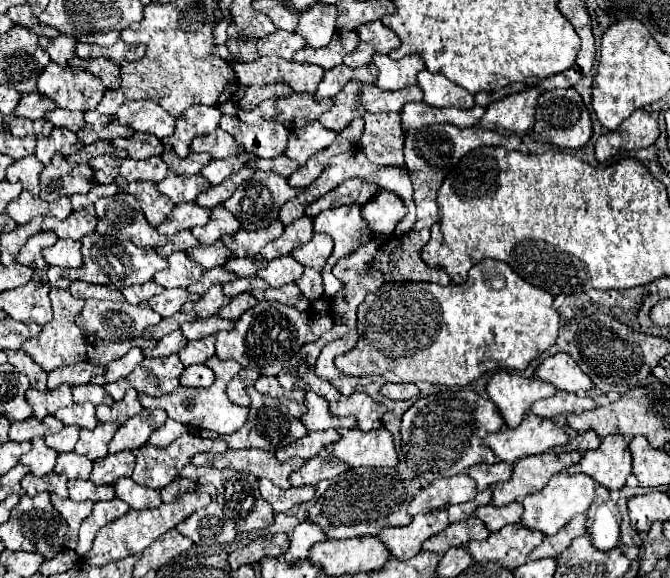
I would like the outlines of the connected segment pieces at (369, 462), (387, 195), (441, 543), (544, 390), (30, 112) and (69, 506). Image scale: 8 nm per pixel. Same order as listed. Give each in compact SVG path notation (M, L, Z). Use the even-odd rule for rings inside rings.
M380 427L368 433L360 429L340 431L340 441L320 451L322 459L342 459L350 467L396 467L398 455L394 451L392 435Z
M378 191L376 197L362 207L362 217L368 221L368 227L380 233L392 233L404 215L406 207L402 199L390 191Z
M468 517L460 523L452 523L446 531L430 537L424 541L422 549L424 551L434 551L438 555L444 555L450 547L456 545L466 545L472 539L486 539L490 535L488 527L484 525L484 521L480 521L478 517Z
M498 371L490 377L486 391L490 395L490 401L494 401L500 409L506 425L516 427L528 413L530 405L538 399L552 397L556 393L556 387L540 381L538 377L520 377L508 371Z
M28 93L28 95L20 97L20 103L14 109L14 115L24 117L24 119L42 119L44 113L52 111L52 109L56 109L54 101L40 97L40 93Z
M50 495L54 509L64 517L64 521L68 523L68 533L64 537L64 547L66 549L76 549L78 543L78 527L82 523L82 519L86 519L92 513L92 501L72 501L72 499L60 499L58 495Z

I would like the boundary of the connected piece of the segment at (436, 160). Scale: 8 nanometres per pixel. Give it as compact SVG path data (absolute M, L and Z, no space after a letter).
M448 123L446 125L428 125L428 127L406 133L404 157L406 157L408 175L414 185L414 203L416 203L416 211L418 211L418 219L416 219L414 229L430 229L430 225L436 223L436 217L438 217L436 193L452 167L452 159L464 157L468 151L478 149L478 147L486 147L486 145L494 145L494 147L502 145L508 151L520 151L520 137L516 137L516 135L502 137L498 133L482 131L476 125L468 127L468 129L458 129Z

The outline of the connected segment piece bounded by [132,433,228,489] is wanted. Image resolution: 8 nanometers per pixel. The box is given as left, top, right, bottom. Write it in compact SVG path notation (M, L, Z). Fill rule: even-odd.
M182 435L180 439L176 439L172 445L168 447L156 447L156 445L142 445L140 449L136 449L136 467L134 467L134 473L132 473L132 479L138 483L138 485L144 485L144 487L150 487L150 489L162 489L166 487L168 483L172 483L180 471L190 465L192 457L196 453L224 453L228 449L228 443L226 441L220 441L220 439L202 439L200 435Z

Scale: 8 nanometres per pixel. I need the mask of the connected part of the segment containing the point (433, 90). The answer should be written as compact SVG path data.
M426 69L418 73L418 87L424 93L424 103L430 107L458 107L472 109L474 95L466 89L460 89L456 83L448 81L444 75L428 73Z

